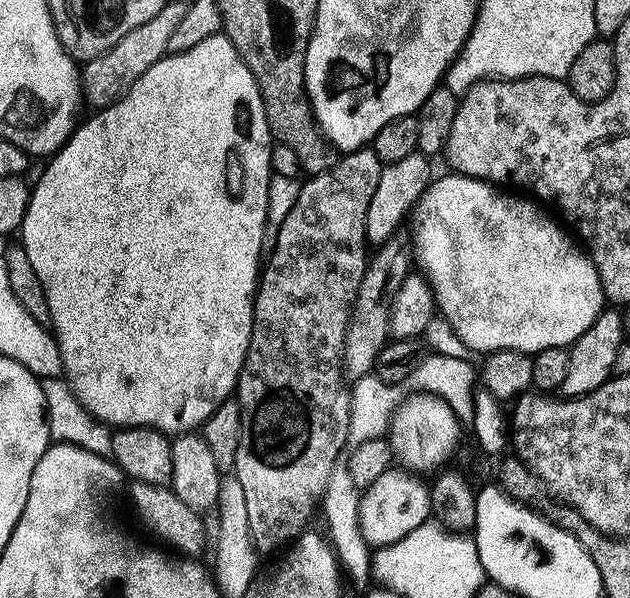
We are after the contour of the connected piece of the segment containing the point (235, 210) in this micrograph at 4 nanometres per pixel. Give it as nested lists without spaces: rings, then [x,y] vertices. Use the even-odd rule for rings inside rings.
[[[219,32],[208,36],[204,40],[200,40],[200,44],[196,44],[193,48],[188,48],[188,52],[180,52],[179,54],[167,53],[166,57],[161,58],[156,64],[152,64],[152,68],[148,68],[148,72],[144,72],[144,76],[140,76],[140,80],[136,80],[136,84],[132,84],[132,88],[128,88],[128,92],[123,98],[116,100],[111,106],[103,106],[97,112],[91,114],[94,115],[86,123],[83,121],[81,124],[75,125],[74,133],[70,135],[70,139],[47,161],[50,163],[47,164],[46,171],[39,176],[38,183],[33,183],[30,191],[28,212],[24,216],[20,227],[20,235],[22,234],[20,245],[28,252],[28,260],[32,260],[32,268],[36,268],[36,276],[40,276],[40,284],[44,284],[44,296],[48,296],[50,326],[58,343],[58,351],[62,357],[64,381],[70,385],[70,390],[81,406],[94,418],[97,418],[99,422],[104,422],[111,428],[151,426],[162,431],[163,434],[171,436],[194,432],[201,427],[203,422],[208,420],[208,416],[212,416],[212,412],[216,412],[216,408],[224,399],[231,397],[235,393],[238,385],[238,373],[242,371],[244,356],[248,352],[248,340],[252,336],[254,291],[258,288],[260,267],[264,262],[262,241],[265,238],[267,241],[268,238],[267,218],[269,216],[269,209],[265,204],[254,206],[254,170],[264,170],[264,172],[270,170],[270,149],[272,145],[268,120],[264,116],[264,104],[260,96],[260,88],[256,84],[252,72],[248,72],[244,60],[240,60],[234,45],[227,40],[225,34]],[[206,39],[210,42],[222,42],[222,46],[206,46]]]

